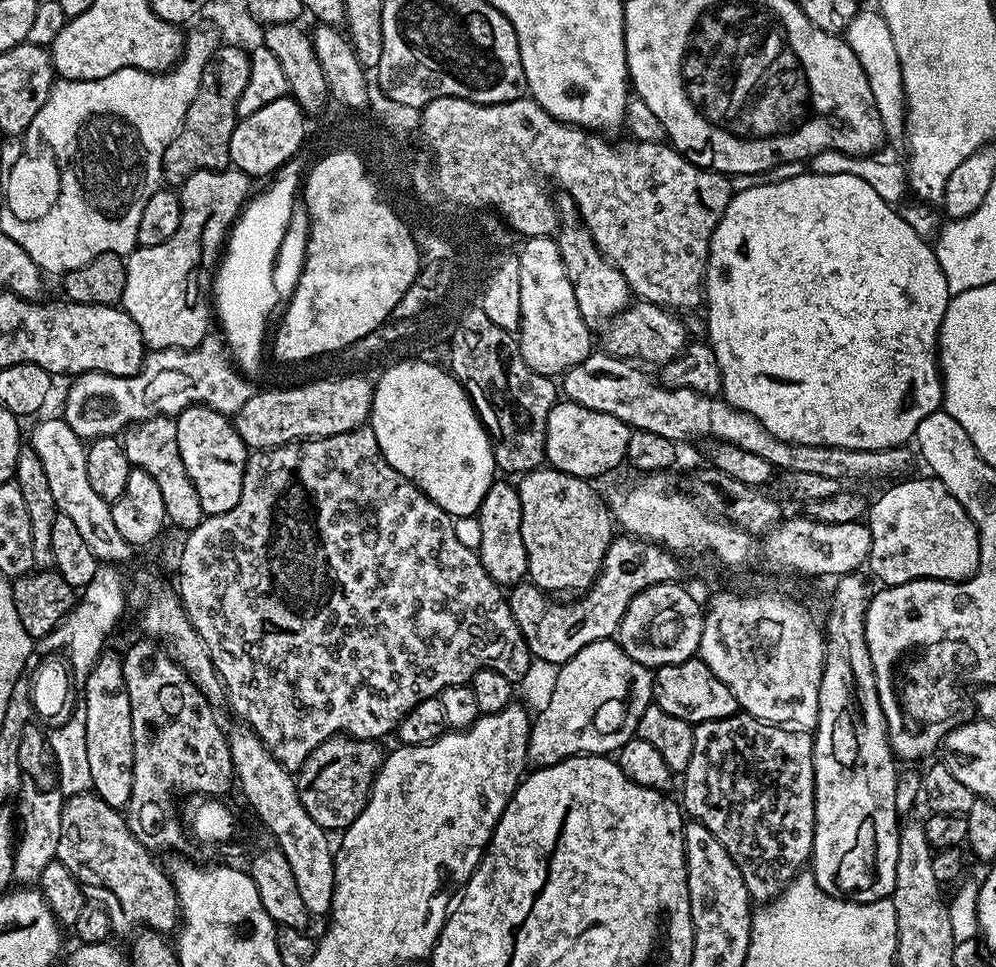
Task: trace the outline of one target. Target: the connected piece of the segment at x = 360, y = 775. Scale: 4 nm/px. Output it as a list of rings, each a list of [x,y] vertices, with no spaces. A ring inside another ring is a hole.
[[[332,736],[311,752],[297,771],[297,792],[306,812],[327,832],[343,831],[365,809],[373,782],[383,764],[384,750],[377,741]]]

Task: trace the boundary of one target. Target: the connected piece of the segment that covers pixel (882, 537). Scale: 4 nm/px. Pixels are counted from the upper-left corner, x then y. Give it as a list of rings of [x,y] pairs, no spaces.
[[[904,478],[893,483],[875,501],[871,501],[866,523],[872,535],[872,549],[868,555],[867,567],[884,586],[905,584],[911,580],[967,580],[973,576],[980,564],[980,535],[968,512],[935,478],[912,480]]]

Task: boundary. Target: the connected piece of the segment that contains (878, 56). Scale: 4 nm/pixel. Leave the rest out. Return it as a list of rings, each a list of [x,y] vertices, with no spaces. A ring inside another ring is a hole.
[[[879,10],[872,12],[857,11],[856,17],[848,23],[846,39],[850,50],[858,58],[866,78],[870,82],[870,90],[874,94],[874,102],[880,111],[884,123],[884,134],[889,141],[903,141],[906,136],[906,109],[904,103],[904,86],[902,70],[900,69],[898,52],[891,38],[890,27],[886,18]]]

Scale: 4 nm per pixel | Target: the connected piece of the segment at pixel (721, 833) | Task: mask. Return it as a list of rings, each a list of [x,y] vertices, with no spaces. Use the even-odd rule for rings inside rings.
[[[747,714],[702,722],[693,727],[692,733],[694,754],[690,758],[690,766],[682,773],[683,811],[706,826],[706,830],[710,830],[710,834],[726,846],[726,854],[734,858],[734,866],[738,866],[742,882],[746,882],[748,899],[763,906],[782,895],[812,855],[816,825],[813,737],[807,731],[768,724]]]

